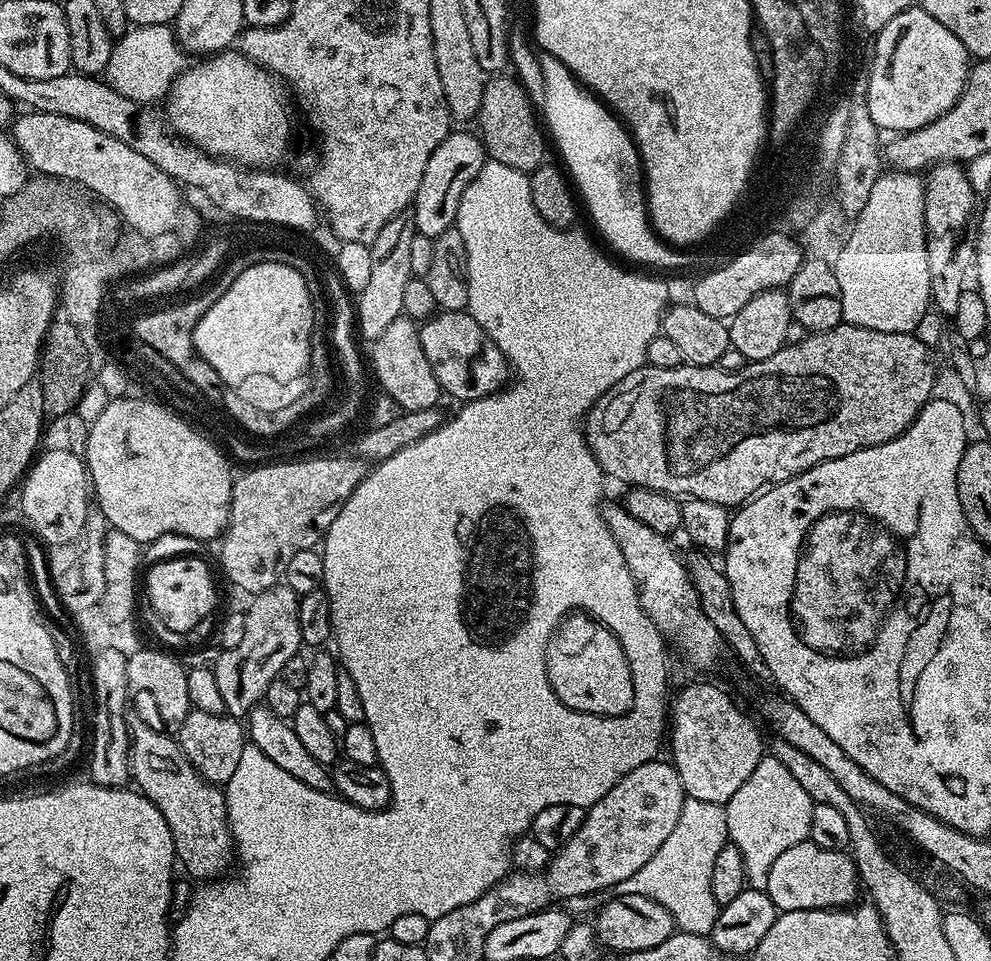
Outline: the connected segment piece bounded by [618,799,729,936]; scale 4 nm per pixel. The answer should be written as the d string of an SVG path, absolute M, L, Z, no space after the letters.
M685 799L678 822L667 835L666 842L649 862L619 884L619 891L623 894L642 894L642 898L650 898L658 902L658 906L666 906L679 931L708 936L721 909L714 898L714 890L710 890L710 870L714 870L718 850L722 850L727 843L724 805Z

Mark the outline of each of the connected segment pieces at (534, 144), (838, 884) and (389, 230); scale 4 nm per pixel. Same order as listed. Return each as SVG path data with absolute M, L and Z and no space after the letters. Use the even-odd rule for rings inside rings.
M496 74L485 83L478 117L478 125L480 124L478 135L484 141L485 153L491 159L502 162L502 166L514 166L514 170L530 174L545 163L545 133L542 131L537 109L527 91L518 79L509 76ZM540 128L542 133L540 133Z
M812 841L790 846L770 866L764 891L777 911L842 908L851 905L860 890L859 872L849 853L823 850Z
M407 215L395 216L389 224L382 226L378 238L370 245L372 261L370 262L370 279L366 290L358 294L354 304L354 316L358 321L358 332L374 342L403 313L402 297L405 296L406 282L414 279L410 270L410 242L417 236L416 225Z

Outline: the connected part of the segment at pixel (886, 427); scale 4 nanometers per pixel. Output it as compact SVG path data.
M839 324L833 328L826 328L822 332L812 332L805 340L795 342L789 342L784 347L778 350L778 354L770 354L770 358L762 358L761 360L754 360L745 363L745 368L736 368L733 372L723 372L723 367L713 366L711 368L703 368L697 364L679 364L676 368L670 370L662 370L661 368L649 368L647 366L634 370L630 374L626 374L626 378L622 378L620 384L615 384L605 395L604 399L599 400L594 407L588 411L588 415L584 422L584 435L590 446L590 450L594 454L594 458L598 462L598 466L604 471L605 477L611 478L612 476L616 480L621 480L624 486L631 486L634 488L649 488L650 490L658 490L659 492L665 492L667 496L675 496L677 498L691 498L694 500L705 500L706 502L718 502L723 508L732 510L741 504L747 504L753 496L764 491L765 488L786 482L790 478L794 478L798 474L802 474L806 470L810 470L814 466L818 466L822 462L827 460L833 460L834 458L842 458L846 454L854 454L858 450L863 448L869 448L870 446L882 446L882 442L890 442L894 438L898 438L910 427L911 424L916 421L916 416L924 409L925 404L929 400L933 399L934 392L932 387L936 384L936 364L932 361L933 349L929 345L923 344L917 338L916 335L910 332L903 332L902 334L886 334L886 330L866 330L862 326L854 326L853 324Z

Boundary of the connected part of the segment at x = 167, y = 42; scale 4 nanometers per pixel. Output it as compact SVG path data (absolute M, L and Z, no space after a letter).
M167 24L135 25L119 37L111 50L102 78L116 93L137 104L160 101L171 91L173 81L185 69L185 53L176 41L175 31Z

